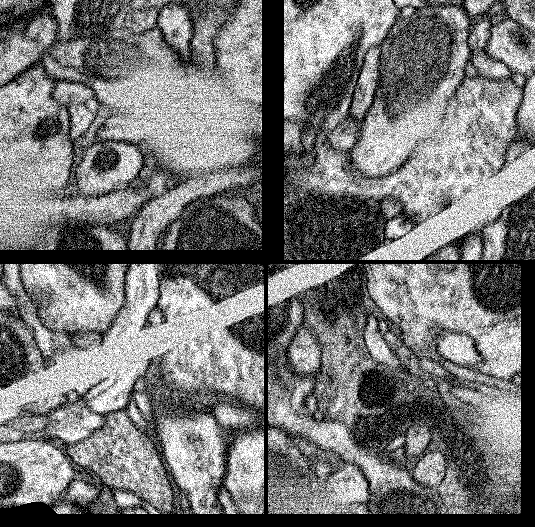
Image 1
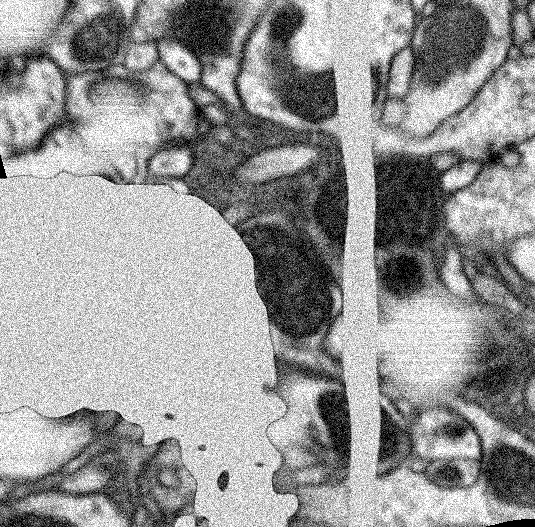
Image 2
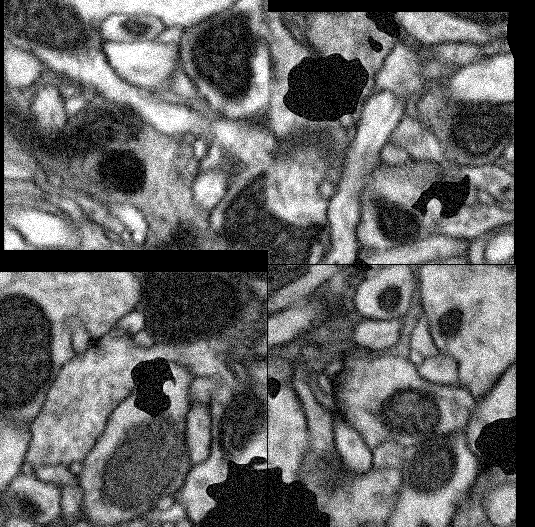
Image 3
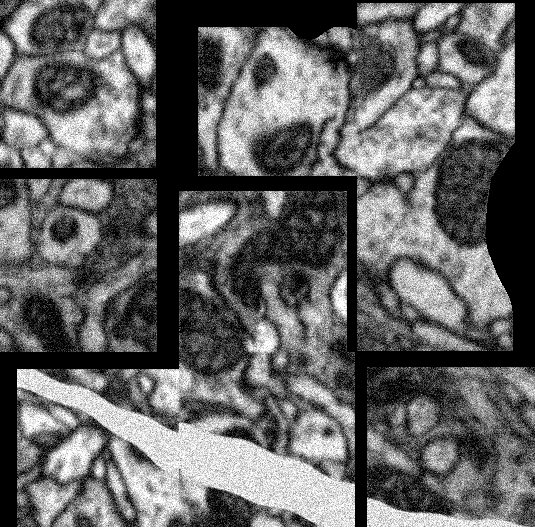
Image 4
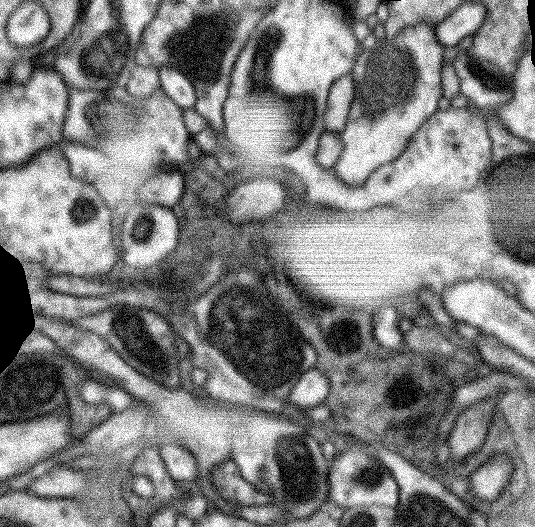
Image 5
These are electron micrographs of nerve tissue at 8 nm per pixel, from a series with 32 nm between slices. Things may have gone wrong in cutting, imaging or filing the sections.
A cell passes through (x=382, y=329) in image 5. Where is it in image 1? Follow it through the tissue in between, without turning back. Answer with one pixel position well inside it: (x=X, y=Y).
(x=379, y=349)

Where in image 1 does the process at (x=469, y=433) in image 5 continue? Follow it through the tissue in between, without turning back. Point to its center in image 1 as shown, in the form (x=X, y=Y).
(x=417, y=440)

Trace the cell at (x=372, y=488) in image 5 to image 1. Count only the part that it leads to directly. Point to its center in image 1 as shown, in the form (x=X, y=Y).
(x=346, y=487)

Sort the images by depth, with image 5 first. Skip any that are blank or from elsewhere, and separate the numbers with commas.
5, 2, 4, 3, 1

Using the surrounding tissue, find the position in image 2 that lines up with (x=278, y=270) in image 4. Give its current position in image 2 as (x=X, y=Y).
(x=381, y=256)

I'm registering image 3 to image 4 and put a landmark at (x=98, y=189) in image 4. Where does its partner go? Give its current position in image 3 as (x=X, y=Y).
(x=364, y=340)

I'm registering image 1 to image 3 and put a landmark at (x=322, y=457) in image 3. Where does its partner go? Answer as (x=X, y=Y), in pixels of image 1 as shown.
(x=208, y=22)

